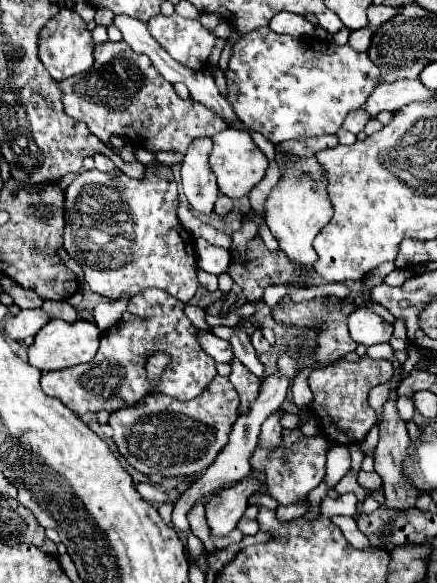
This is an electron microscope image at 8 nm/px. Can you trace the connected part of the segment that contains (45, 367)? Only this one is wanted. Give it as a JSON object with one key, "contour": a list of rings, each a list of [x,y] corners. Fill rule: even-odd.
{"contour":[[[50,320],[50,324],[46,324],[36,334],[34,344],[28,348],[28,362],[42,372],[70,368],[82,362],[90,362],[98,350],[98,342],[100,342],[100,330],[90,320],[76,320],[72,324],[64,320]]]}

